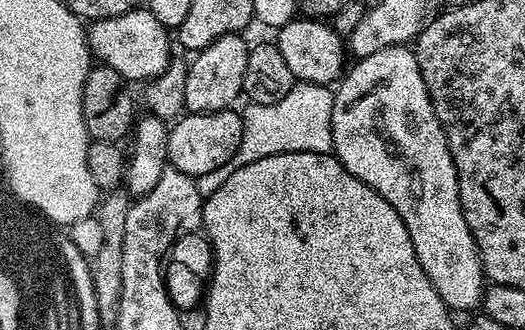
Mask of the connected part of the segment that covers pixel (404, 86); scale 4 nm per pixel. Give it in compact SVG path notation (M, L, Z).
M401 44L388 46L384 50L376 50L376 54L361 57L355 64L358 65L354 69L351 67L333 89L333 155L337 156L348 174L360 178L360 182L376 190L376 194L380 194L380 198L384 198L384 202L388 202L388 206L392 206L392 210L400 214L408 230L408 238L412 238L412 246L424 274L428 274L432 286L436 286L440 298L451 313L473 313L481 305L484 291L480 254L472 238L472 230L468 230L468 222L464 222L456 166L452 162L446 135L424 86L413 47Z

